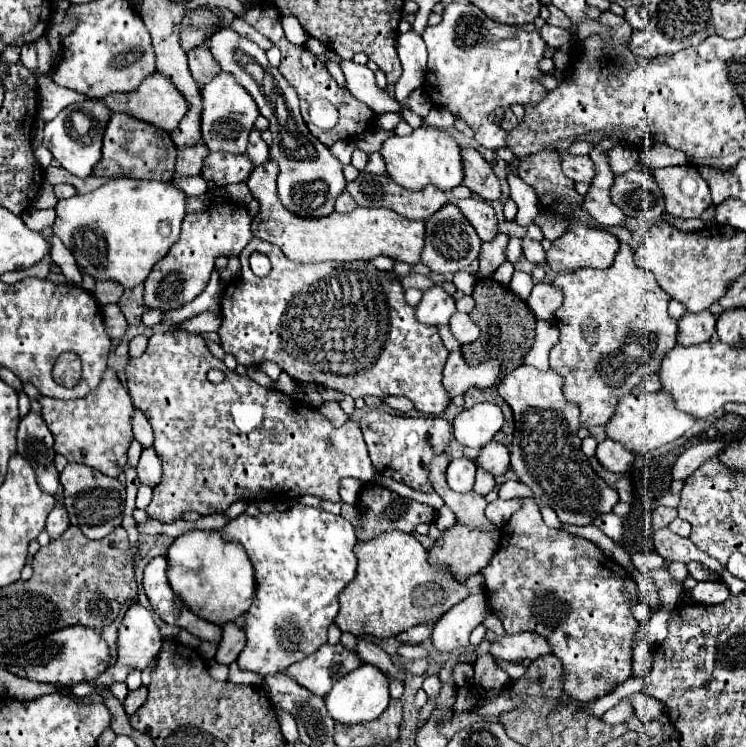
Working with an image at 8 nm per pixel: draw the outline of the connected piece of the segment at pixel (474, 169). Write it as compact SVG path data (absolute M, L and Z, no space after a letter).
M471 148L463 150L463 168L465 168L463 184L471 192L483 196L489 202L501 198L501 184L495 172L477 150L471 150Z

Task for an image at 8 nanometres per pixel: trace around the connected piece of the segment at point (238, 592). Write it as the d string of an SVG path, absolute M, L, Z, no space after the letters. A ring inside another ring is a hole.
M191 530L175 538L167 552L167 560L167 578L173 592L199 618L225 626L249 610L255 592L253 566L245 550L239 544L225 542L217 530Z

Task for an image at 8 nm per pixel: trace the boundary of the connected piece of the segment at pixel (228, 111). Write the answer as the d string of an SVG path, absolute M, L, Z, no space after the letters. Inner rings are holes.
M227 72L217 74L211 82L203 84L199 90L203 98L203 116L201 116L201 134L203 142L211 152L215 150L225 150L225 152L245 152L247 148L247 138L249 132L255 126L255 120L259 116L255 100L251 100L249 92L241 86L235 84L235 78Z

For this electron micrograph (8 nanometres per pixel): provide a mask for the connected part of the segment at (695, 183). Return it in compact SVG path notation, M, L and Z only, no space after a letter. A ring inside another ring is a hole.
M691 164L671 168L645 168L653 174L663 198L665 214L671 218L699 218L711 206L707 182Z

